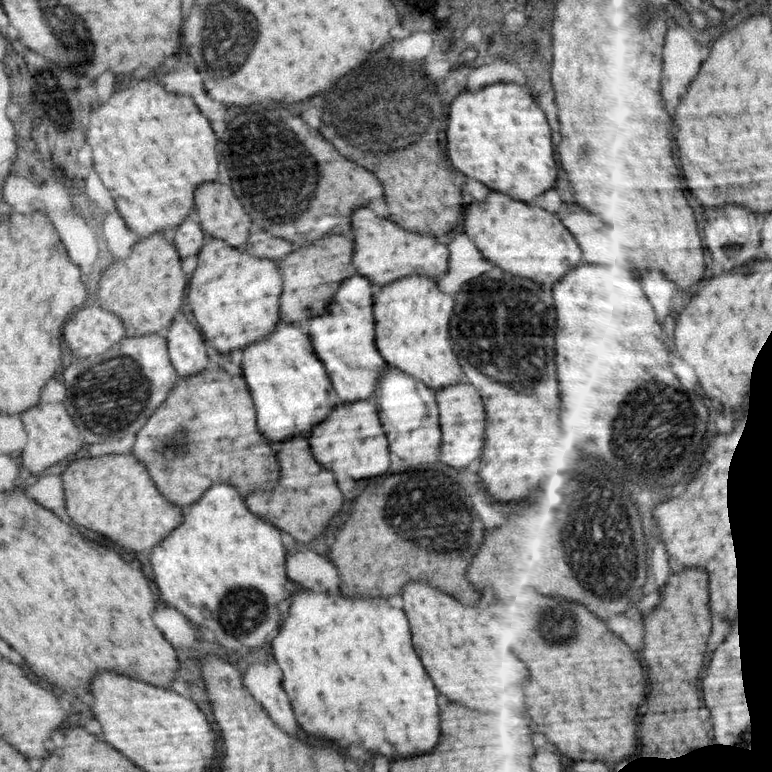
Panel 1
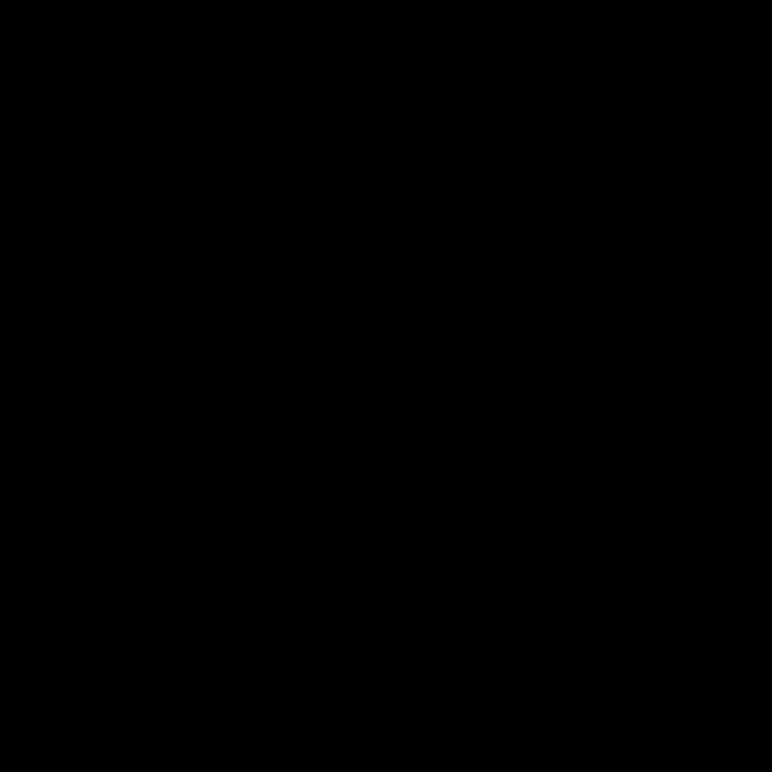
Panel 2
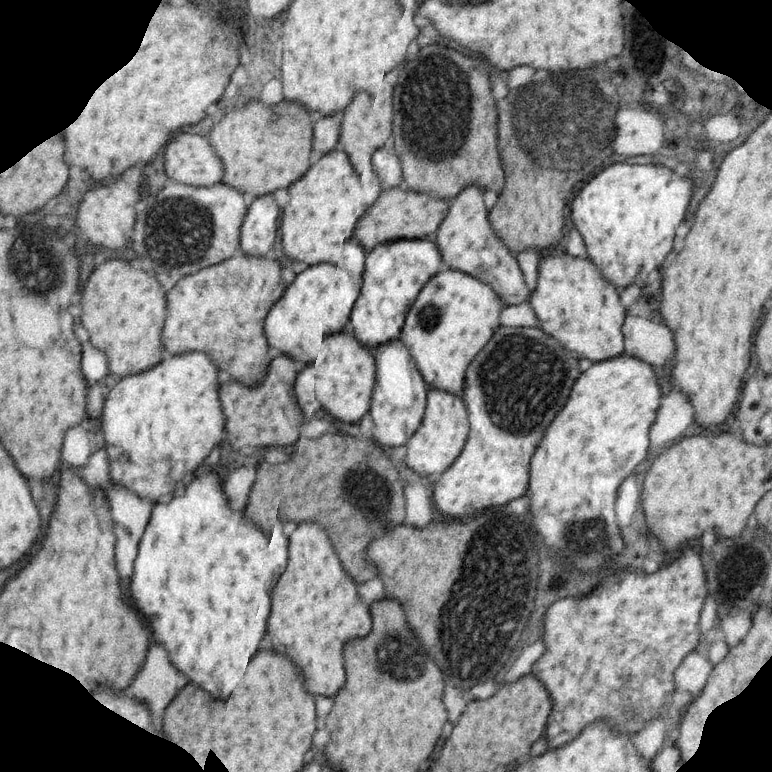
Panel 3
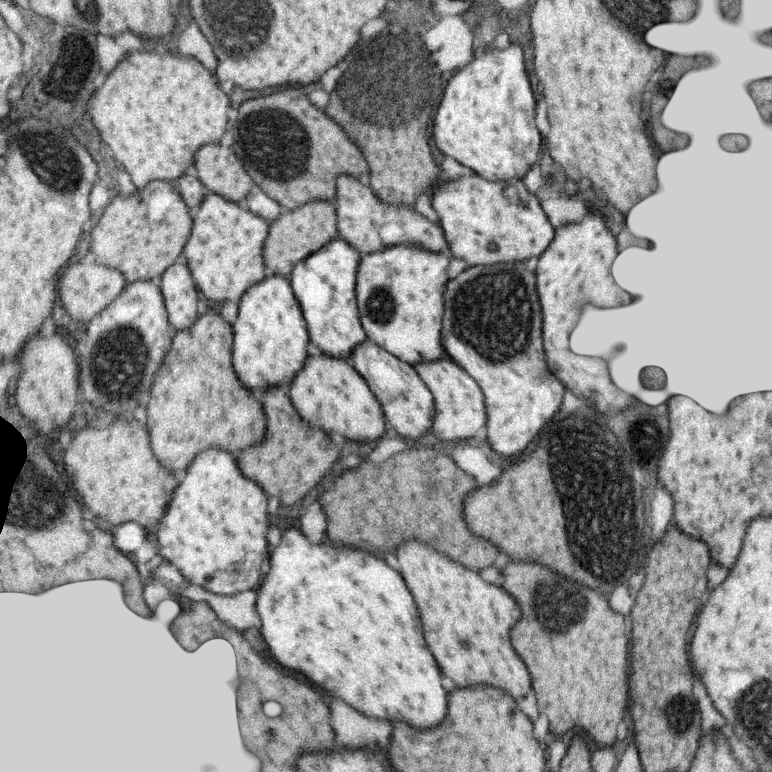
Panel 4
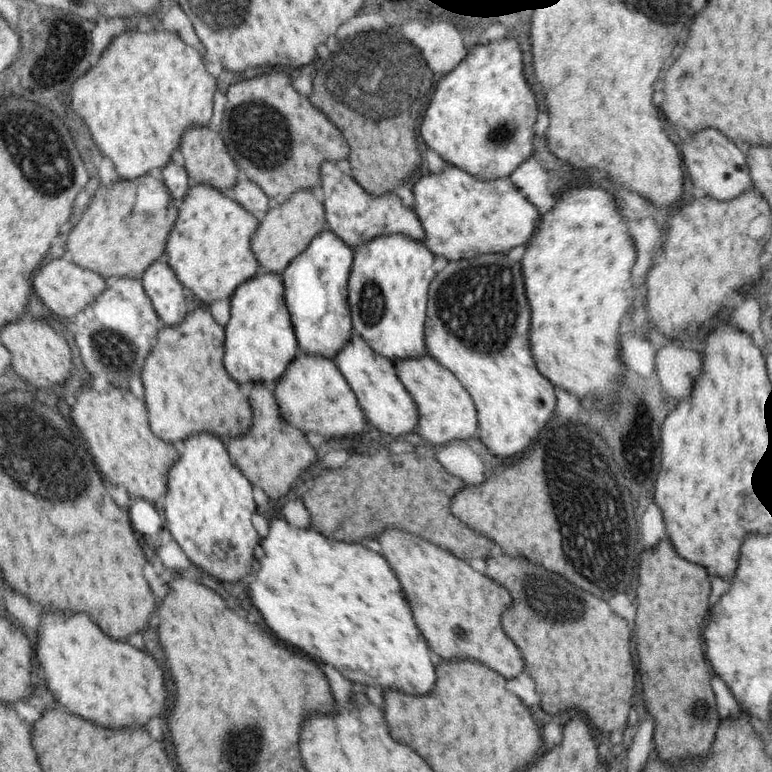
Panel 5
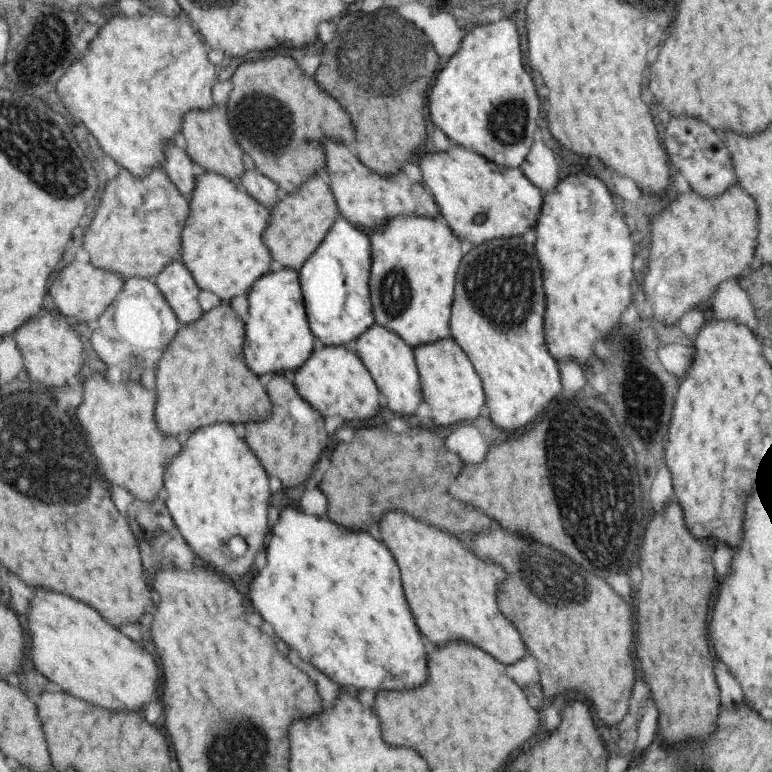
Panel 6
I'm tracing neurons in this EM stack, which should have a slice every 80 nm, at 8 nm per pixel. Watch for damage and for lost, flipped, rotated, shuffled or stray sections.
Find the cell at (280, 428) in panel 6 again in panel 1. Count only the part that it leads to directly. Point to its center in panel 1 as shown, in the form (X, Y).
(308, 499)

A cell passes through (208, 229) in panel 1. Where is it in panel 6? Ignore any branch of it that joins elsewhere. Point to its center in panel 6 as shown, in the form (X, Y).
(209, 136)

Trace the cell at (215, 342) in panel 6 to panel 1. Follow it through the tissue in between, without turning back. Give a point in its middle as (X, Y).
(206, 434)

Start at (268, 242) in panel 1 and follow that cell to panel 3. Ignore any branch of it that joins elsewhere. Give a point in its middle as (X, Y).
(387, 165)

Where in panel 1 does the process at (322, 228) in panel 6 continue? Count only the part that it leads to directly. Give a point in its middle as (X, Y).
(315, 273)

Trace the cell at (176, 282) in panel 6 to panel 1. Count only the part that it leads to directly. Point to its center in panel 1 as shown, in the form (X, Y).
(187, 352)

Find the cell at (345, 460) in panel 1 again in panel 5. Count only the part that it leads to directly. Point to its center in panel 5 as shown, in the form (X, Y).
(315, 396)

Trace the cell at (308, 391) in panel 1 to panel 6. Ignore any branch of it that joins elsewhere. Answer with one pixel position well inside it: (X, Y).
(280, 340)

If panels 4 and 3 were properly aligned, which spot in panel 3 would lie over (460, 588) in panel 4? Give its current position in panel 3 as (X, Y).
(333, 570)

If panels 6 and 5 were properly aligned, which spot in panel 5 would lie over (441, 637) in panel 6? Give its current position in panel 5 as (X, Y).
(441, 638)

